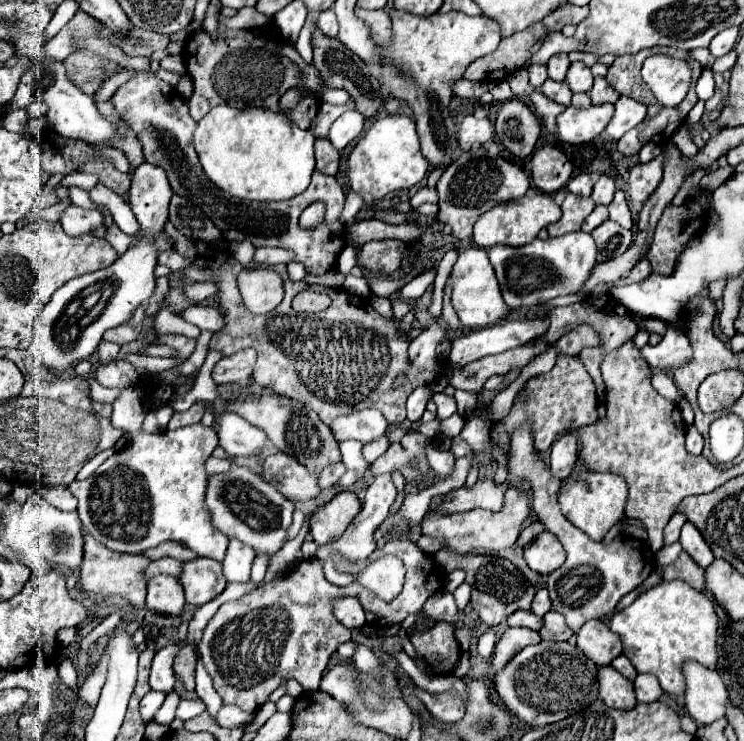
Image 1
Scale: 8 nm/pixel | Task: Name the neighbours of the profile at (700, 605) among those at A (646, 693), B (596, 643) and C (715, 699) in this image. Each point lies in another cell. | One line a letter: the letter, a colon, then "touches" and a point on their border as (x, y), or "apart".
A: touches (656, 679)
B: touches (617, 634)
C: touches (684, 674)

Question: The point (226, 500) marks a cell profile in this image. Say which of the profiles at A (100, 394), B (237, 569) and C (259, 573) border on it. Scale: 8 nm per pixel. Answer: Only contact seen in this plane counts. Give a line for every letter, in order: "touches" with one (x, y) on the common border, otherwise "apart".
A: apart
B: touches (244, 543)
C: touches (264, 553)

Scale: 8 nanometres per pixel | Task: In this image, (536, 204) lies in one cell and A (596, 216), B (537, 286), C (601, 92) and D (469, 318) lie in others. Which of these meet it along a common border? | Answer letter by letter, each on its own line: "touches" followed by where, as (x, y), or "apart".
A: apart
B: touches (510, 244)
C: apart
D: touches (479, 246)

